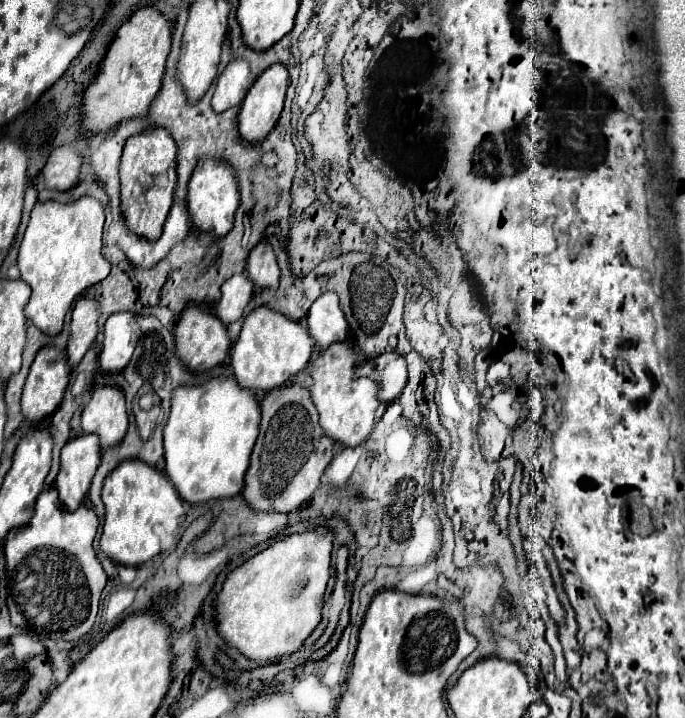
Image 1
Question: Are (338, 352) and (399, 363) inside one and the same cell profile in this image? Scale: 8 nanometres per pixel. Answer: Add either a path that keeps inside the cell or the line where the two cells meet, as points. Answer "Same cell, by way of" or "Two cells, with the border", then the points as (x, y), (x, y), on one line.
Two cells, with the border (365, 358), (364, 363), (361, 366), (357, 367), (356, 376), (365, 376), (379, 381), (380, 391), (378, 396), (382, 402)

